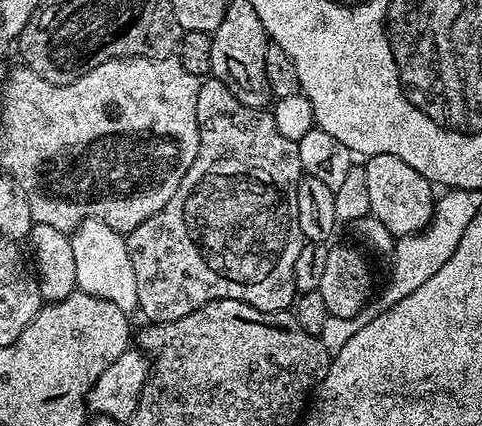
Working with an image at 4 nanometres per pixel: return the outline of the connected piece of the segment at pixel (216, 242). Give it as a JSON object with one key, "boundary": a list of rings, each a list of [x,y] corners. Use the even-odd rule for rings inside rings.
{"boundary":[[[205,77],[198,88],[198,156],[194,156],[194,164],[182,176],[174,196],[166,200],[166,204],[150,220],[142,220],[138,228],[134,228],[126,236],[130,264],[134,264],[134,281],[138,283],[138,310],[148,317],[149,323],[173,322],[182,320],[182,316],[190,316],[190,312],[203,310],[214,300],[242,300],[259,310],[271,314],[275,310],[288,310],[295,303],[298,291],[294,284],[294,260],[298,260],[298,252],[306,241],[304,233],[298,224],[298,184],[304,174],[302,160],[298,156],[298,142],[286,140],[282,132],[278,132],[278,124],[274,124],[274,116],[264,108],[250,108],[226,88],[216,78]]]}

